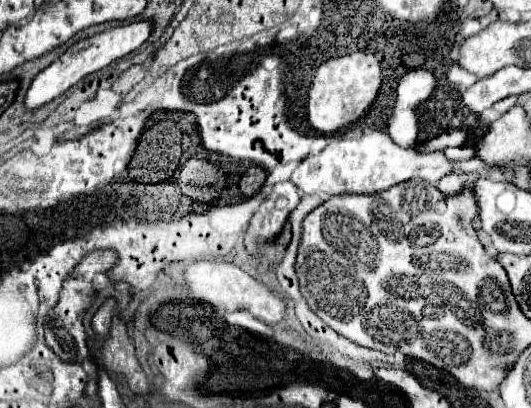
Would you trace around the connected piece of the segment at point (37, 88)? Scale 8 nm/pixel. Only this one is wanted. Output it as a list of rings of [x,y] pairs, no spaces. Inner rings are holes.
[[[134,22],[134,24],[126,24],[126,26],[116,26],[116,28],[110,28],[102,34],[96,34],[96,36],[90,36],[90,38],[84,38],[80,40],[78,44],[70,46],[56,62],[52,62],[46,70],[42,70],[30,84],[28,92],[26,92],[26,98],[24,98],[24,110],[32,112],[32,110],[38,110],[42,108],[44,104],[52,102],[54,98],[62,96],[66,90],[70,90],[76,82],[80,82],[82,78],[86,78],[88,74],[92,72],[98,72],[106,66],[110,66],[114,60],[130,54],[132,50],[136,50],[152,32],[152,22]]]

